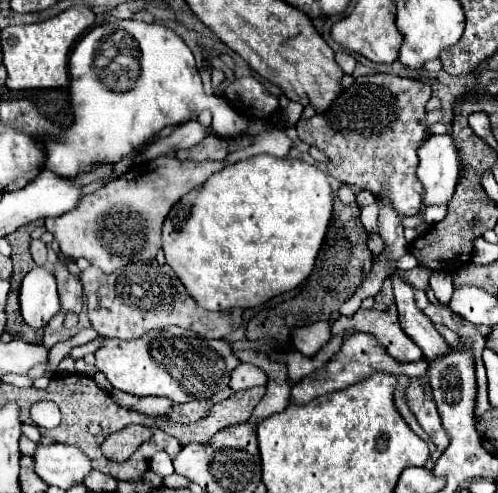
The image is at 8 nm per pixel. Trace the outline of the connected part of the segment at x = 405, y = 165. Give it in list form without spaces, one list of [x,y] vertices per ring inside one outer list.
[[[385,73],[363,75],[363,77],[357,77],[355,83],[349,89],[345,89],[329,109],[313,115],[311,119],[301,119],[295,125],[297,135],[307,145],[315,145],[329,155],[327,171],[339,183],[357,185],[361,189],[371,191],[375,197],[387,199],[387,203],[391,203],[399,215],[417,215],[423,201],[423,185],[415,173],[419,163],[417,149],[431,135],[429,125],[421,125],[427,115],[425,105],[429,97],[431,97],[431,87],[429,83],[423,83],[423,81],[405,79],[397,75],[385,75]]]

